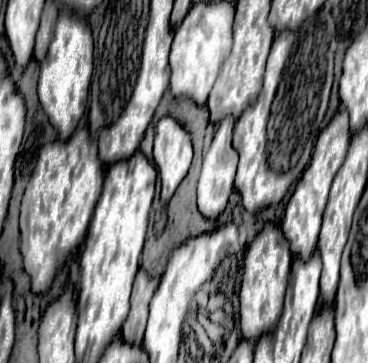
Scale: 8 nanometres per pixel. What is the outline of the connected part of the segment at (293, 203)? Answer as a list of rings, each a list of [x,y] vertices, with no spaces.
[[[340,106],[336,110],[336,114],[332,116],[332,120],[328,122],[328,126],[320,132],[320,136],[314,144],[310,164],[306,166],[304,174],[296,182],[296,188],[294,188],[294,192],[286,204],[282,230],[284,230],[284,234],[292,246],[292,252],[300,258],[308,258],[310,252],[316,248],[320,224],[322,224],[322,214],[324,214],[326,200],[328,200],[328,190],[330,190],[330,184],[332,184],[338,168],[342,166],[342,162],[346,158],[350,136],[352,136],[352,130],[350,130],[350,124],[346,122],[346,110],[342,110],[342,106]]]

